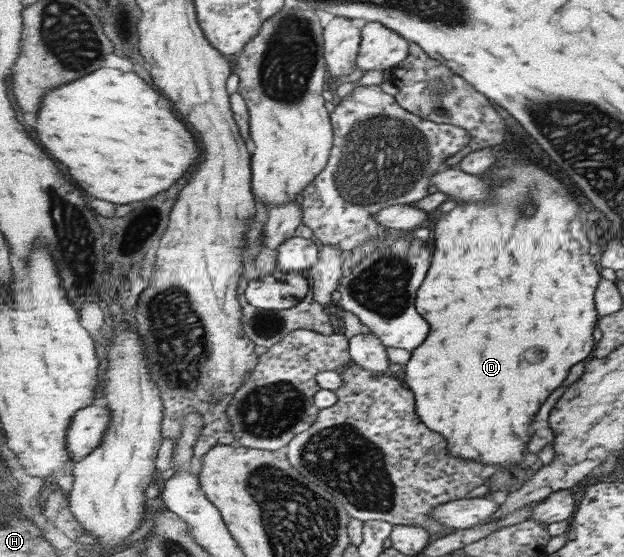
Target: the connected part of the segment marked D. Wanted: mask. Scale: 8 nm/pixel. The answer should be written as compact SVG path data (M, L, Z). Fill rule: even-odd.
M501 159L488 173L494 183L493 195L497 195L497 199L493 199L493 203L487 205L485 202L481 205L467 202L456 205L452 210L443 214L434 225L433 267L429 269L429 279L425 279L425 287L421 287L419 297L417 297L417 311L421 311L421 315L425 315L425 319L429 319L431 333L429 333L429 339L419 349L413 351L413 359L409 361L409 365L406 365L400 375L405 386L411 387L410 390L417 393L415 395L417 413L423 423L446 437L449 452L458 458L477 460L484 464L493 463L498 467L509 468L515 464L524 465L523 451L525 448L528 449L525 445L529 445L533 441L532 435L529 433L531 431L529 425L531 425L535 413L541 409L541 405L547 401L547 397L557 387L561 387L561 383L567 379L571 367L585 361L587 357L590 358L595 349L593 331L595 331L595 327L598 327L597 321L599 321L599 317L597 317L599 312L595 307L595 291L600 286L602 279L599 269L593 261L593 255L591 255L591 241L585 231L581 205L575 201L575 197L571 197L567 187L557 177L553 177L547 169L543 169L537 163L527 161L527 159L512 159L509 165L505 165L505 161ZM527 199L533 199L533 203L537 205L537 213L533 217L521 215L521 203ZM501 301L517 301L519 305L527 305L525 307L527 311L515 313L517 317L511 317L511 313L509 313L509 317L507 317L501 313L501 305L499 305Z

